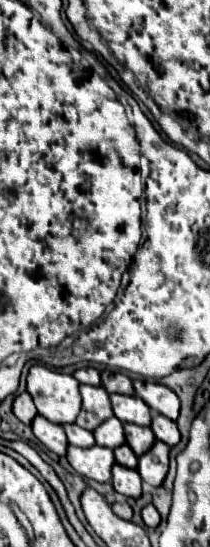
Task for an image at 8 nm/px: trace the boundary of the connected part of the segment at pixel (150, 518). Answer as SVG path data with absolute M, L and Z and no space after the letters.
M147 504L143 510L141 510L141 516L143 516L143 522L149 526L149 528L157 528L161 518L159 518L159 512L153 504Z

